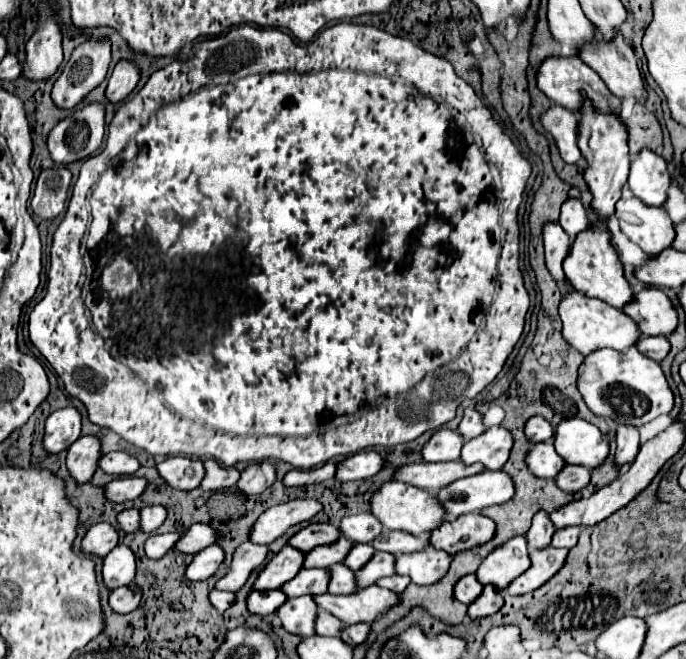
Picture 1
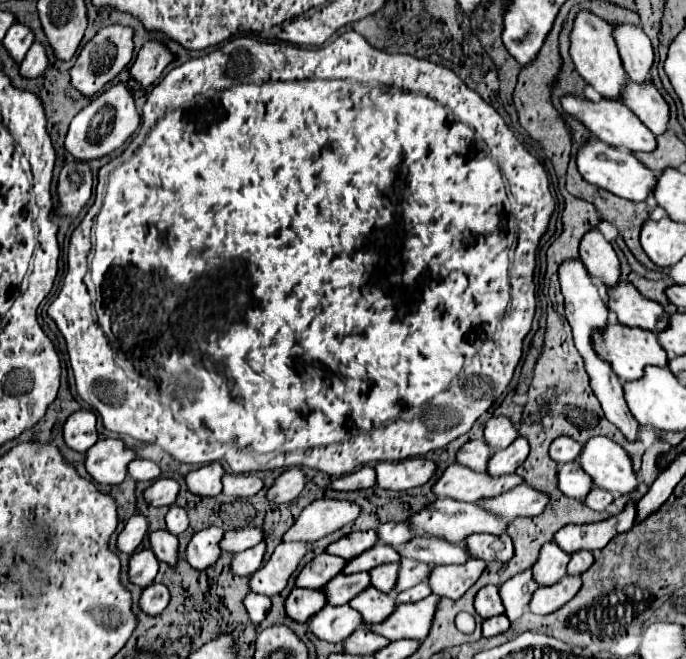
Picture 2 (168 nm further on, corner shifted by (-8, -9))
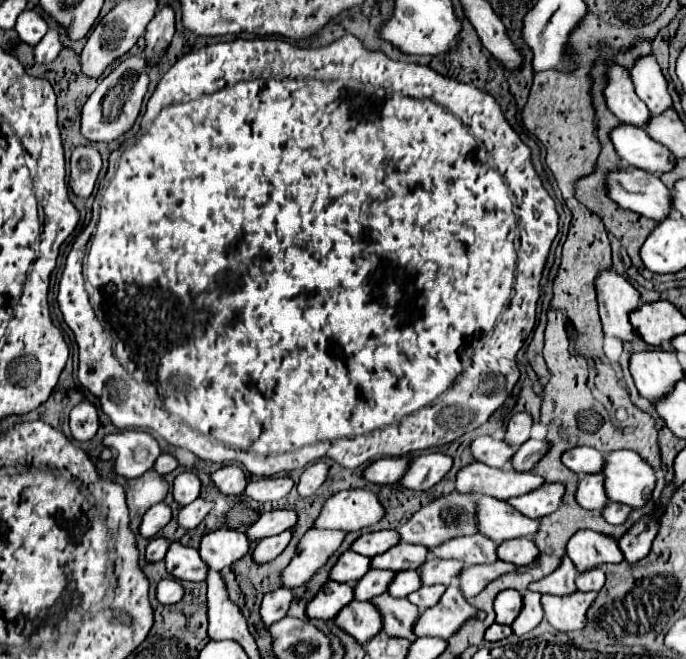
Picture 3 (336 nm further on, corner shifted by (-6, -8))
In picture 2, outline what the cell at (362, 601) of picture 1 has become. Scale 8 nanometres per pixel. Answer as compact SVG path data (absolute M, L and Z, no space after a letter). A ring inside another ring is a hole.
M431 594L419 602L411 604L397 604L395 610L379 624L365 624L373 634L385 636L387 640L401 640L401 638L413 638L423 640L427 636L431 614L435 612L435 602L439 596Z

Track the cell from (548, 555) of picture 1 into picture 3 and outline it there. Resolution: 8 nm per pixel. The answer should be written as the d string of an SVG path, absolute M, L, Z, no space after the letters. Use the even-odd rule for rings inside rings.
M573 593L571 597L543 595L541 603L545 609L545 619L557 631L575 631L587 625L587 609L595 603L597 593Z

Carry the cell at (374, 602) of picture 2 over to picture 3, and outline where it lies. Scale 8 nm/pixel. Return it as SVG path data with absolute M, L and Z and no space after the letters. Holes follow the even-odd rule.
M389 593L385 597L377 597L373 601L381 613L385 613L385 629L389 637L405 637L409 641L415 641L417 635L413 633L413 625L419 619L419 609L409 603L409 599L395 599Z

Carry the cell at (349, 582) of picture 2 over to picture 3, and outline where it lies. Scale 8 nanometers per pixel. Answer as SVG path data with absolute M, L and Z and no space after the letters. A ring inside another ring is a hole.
M371 569L365 577L361 577L361 581L357 581L357 589L355 589L355 599L357 601L369 601L373 597L379 597L383 593L387 593L389 583L395 579L397 573L393 571L381 571L381 569Z

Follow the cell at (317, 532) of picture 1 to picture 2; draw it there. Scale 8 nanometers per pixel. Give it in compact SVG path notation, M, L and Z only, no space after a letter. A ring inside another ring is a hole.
M367 530L367 532L351 532L335 542L331 542L325 552L327 554L333 554L333 556L339 556L339 558L345 558L345 560L351 560L355 558L357 554L361 554L363 550L369 550L373 544L377 542L377 534L375 530Z

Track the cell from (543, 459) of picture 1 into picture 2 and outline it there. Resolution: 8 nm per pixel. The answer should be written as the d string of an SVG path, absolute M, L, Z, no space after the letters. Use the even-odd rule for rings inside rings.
M567 462L557 466L557 486L565 496L583 500L587 496L587 490L591 490L591 478L583 474L577 462Z

